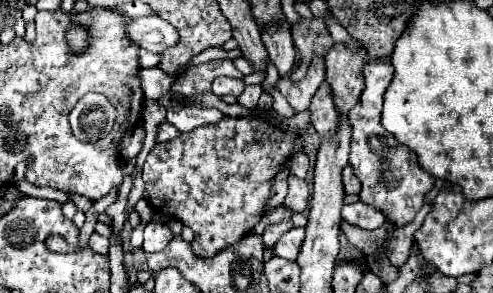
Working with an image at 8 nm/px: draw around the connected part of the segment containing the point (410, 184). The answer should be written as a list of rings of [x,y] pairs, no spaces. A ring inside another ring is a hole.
[[[369,63],[367,71],[363,73],[365,89],[359,103],[349,111],[349,121],[353,127],[349,163],[363,183],[359,193],[361,201],[381,209],[397,227],[401,227],[413,221],[425,203],[425,195],[435,187],[435,179],[433,175],[425,173],[421,165],[417,165],[417,155],[411,149],[405,149],[405,145],[401,145],[379,121],[379,105],[383,103],[383,93],[389,87],[391,77],[393,67],[383,63]]]

